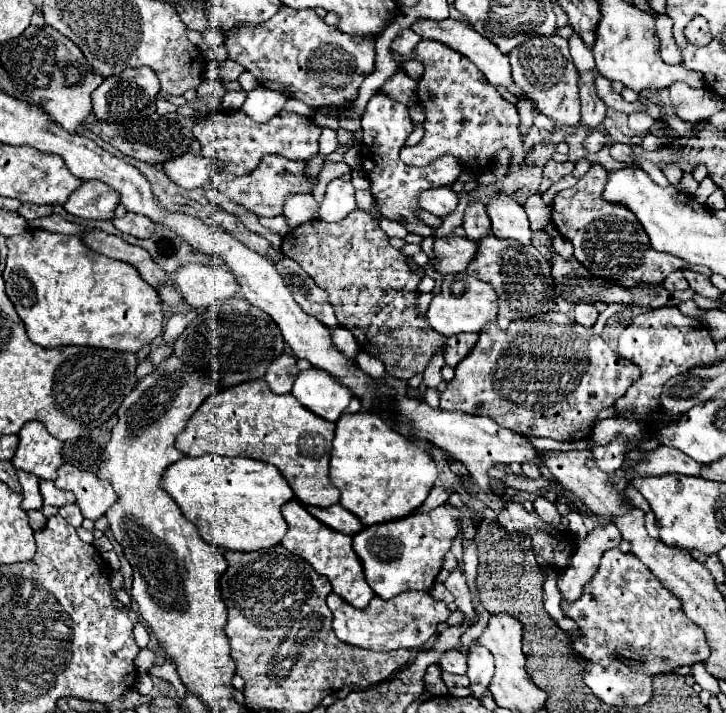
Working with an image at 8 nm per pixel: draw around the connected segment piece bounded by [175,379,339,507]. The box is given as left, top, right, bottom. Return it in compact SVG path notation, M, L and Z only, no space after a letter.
M255 379L205 399L189 419L185 431L177 437L175 447L189 457L217 453L261 459L283 473L303 505L331 507L339 503L339 491L329 477L333 435L333 423L323 423L323 419L311 415L311 411L307 411L291 393L275 395L263 379Z

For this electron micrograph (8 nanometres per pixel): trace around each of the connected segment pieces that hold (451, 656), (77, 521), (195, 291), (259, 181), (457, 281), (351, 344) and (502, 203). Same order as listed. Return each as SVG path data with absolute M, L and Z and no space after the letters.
M451 649L443 655L443 659L439 661L441 669L447 671L447 673L457 673L457 675L463 675L467 671L467 655L459 649Z
M77 505L61 507L61 509L59 509L59 515L61 515L63 519L67 519L73 527L79 527L79 525L83 523L83 515L81 515L81 511L79 511L79 507L77 507Z
M185 265L175 273L175 285L193 309L209 309L237 297L241 287L225 267Z
M267 155L261 159L261 163L259 163L259 167L255 167L255 171L243 175L243 177L235 177L231 181L223 181L217 189L231 201L253 211L257 217L275 217L275 215L283 213L283 203L285 203L287 195L309 191L307 181L303 177L303 169L305 169L305 163L295 163L295 161L283 159L279 155Z
M467 273L445 275L441 283L441 291L433 297L427 309L429 325L445 337L457 333L479 333L487 323L497 319L497 295L489 283L483 283Z
M329 327L329 335L331 335L333 347L337 347L343 357L347 357L351 361L357 359L361 349L359 349L355 337L351 335L351 331L347 331L345 327Z
M495 197L487 213L493 223L493 235L499 239L513 239L523 247L531 245L533 231L529 229L529 219L523 207L511 197Z

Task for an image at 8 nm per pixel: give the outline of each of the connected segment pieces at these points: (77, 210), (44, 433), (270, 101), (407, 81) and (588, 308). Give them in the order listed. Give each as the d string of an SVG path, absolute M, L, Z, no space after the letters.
M85 181L63 205L67 213L81 219L113 219L119 193L101 181Z
M39 421L25 423L23 431L19 431L19 439L19 449L11 461L15 469L29 471L39 479L55 479L57 469L63 463L63 443L55 439Z
M259 85L257 89L247 93L247 99L245 99L241 111L257 123L267 123L269 119L273 119L279 113L279 109L283 109L285 101L287 101L287 97L283 93L271 91L267 87Z
M400 66L397 73L385 85L381 86L379 91L387 93L390 97L405 103L405 105L417 103L417 81L411 79Z
M577 303L577 307L575 307L575 321L581 325L593 325L597 315L599 313L593 303Z

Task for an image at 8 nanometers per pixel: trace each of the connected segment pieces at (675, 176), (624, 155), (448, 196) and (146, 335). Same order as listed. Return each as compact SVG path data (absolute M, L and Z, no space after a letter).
M665 163L665 165L661 167L661 171L665 173L665 177L667 177L669 183L674 186L677 185L677 183L681 181L681 177L683 177L683 169L681 169L679 163Z
M613 143L613 145L609 145L609 149L611 149L611 157L613 159L623 161L623 163L635 163L633 161L633 149L629 145L625 145L625 143Z
M433 187L433 189L421 191L417 203L421 209L437 217L443 217L457 207L457 195L453 193L451 187Z
M25 229L23 233L9 237L7 247L9 253L3 273L7 297L13 301L15 311L25 323L27 335L35 345L87 345L137 353L143 345L151 343L157 335L161 335L163 311L159 293L155 287L141 279L135 267L95 253L81 241L79 235L61 235L45 229Z

